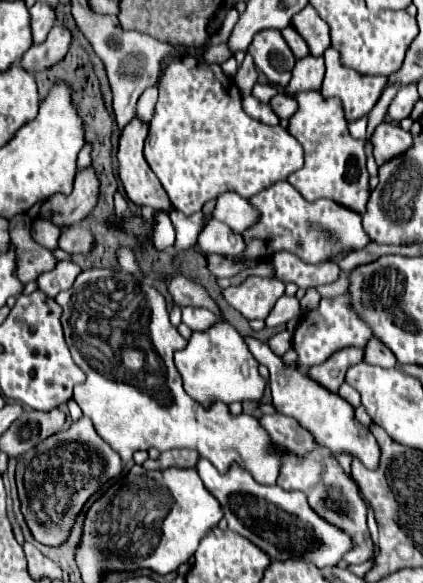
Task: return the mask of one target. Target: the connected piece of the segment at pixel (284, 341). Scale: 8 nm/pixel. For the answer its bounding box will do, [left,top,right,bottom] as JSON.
[268,329,292,355]

